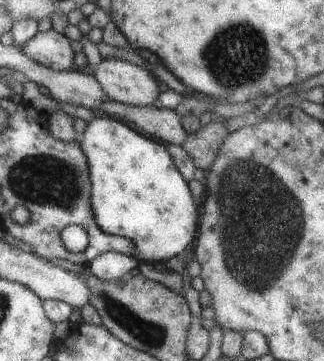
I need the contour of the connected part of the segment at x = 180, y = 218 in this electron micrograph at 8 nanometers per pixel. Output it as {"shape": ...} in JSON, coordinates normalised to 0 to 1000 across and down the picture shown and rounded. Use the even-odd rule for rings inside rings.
{"shape":[[[293,321],[265,341],[241,404],[262,432],[278,501],[278,571],[293,623],[318,645],[373,654],[414,679],[407,709],[426,723],[469,729],[519,723],[537,706],[583,687],[599,659],[599,626],[614,596],[608,560],[590,546],[577,504],[540,468],[528,432],[503,399],[441,380],[426,363],[373,332]]]}

